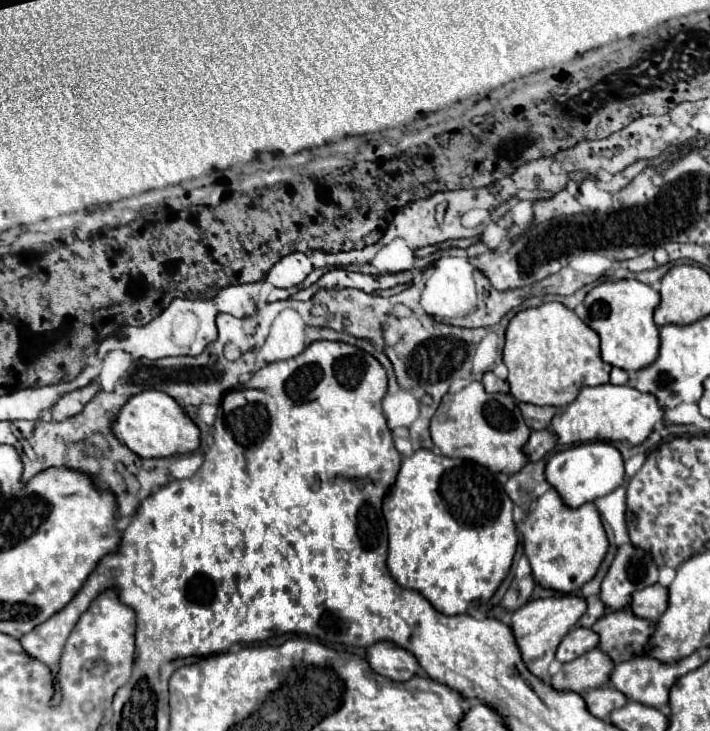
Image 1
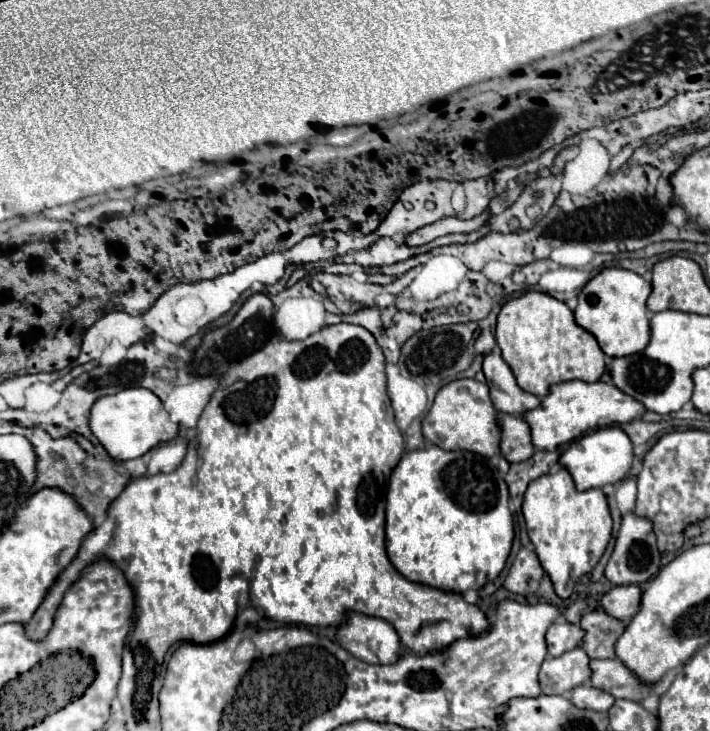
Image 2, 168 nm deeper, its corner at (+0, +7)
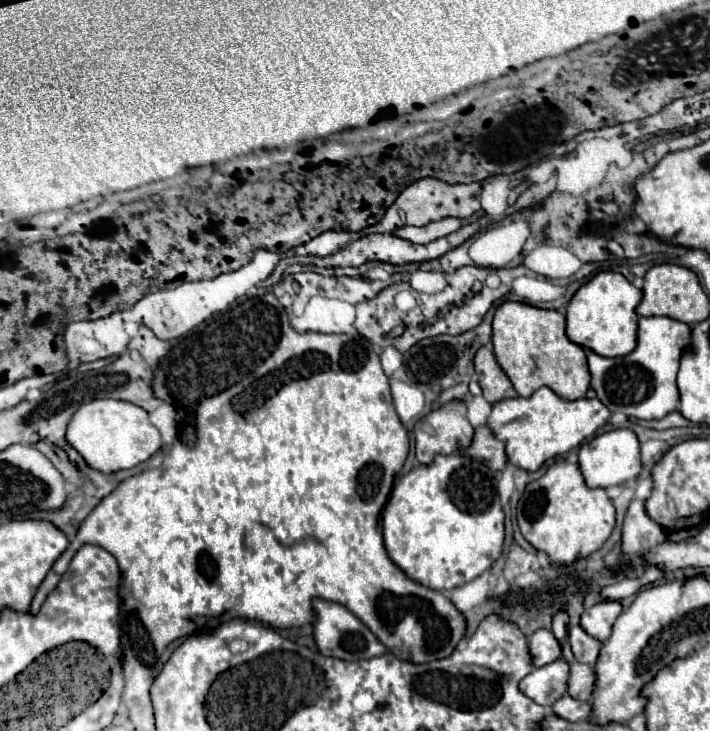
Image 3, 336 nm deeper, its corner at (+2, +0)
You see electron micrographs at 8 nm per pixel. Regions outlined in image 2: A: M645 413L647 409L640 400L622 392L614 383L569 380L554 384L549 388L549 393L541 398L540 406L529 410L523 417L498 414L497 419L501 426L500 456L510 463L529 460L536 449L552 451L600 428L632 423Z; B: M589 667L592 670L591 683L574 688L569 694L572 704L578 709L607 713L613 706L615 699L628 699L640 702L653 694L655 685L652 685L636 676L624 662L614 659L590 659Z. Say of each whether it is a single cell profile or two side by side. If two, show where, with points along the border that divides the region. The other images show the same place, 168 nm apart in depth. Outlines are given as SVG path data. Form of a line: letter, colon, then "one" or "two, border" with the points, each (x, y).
A: two, border (523, 417), (531, 431), (532, 444), (536, 448)
B: two, border (591, 683), (592, 686), (609, 692), (615, 698)

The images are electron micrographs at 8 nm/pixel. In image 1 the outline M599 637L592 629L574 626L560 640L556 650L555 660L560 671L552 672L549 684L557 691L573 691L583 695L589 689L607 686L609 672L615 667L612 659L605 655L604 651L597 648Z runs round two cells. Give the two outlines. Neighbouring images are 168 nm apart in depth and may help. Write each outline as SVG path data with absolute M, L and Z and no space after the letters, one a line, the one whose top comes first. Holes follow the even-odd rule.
M574 626L560 640L556 650L555 660L558 665L574 661L576 657L584 655L586 651L597 648L599 637L592 629Z
M594 648L574 661L559 665L558 673L552 672L549 684L557 691L573 691L583 695L589 689L607 686L609 672L615 664L604 651Z

